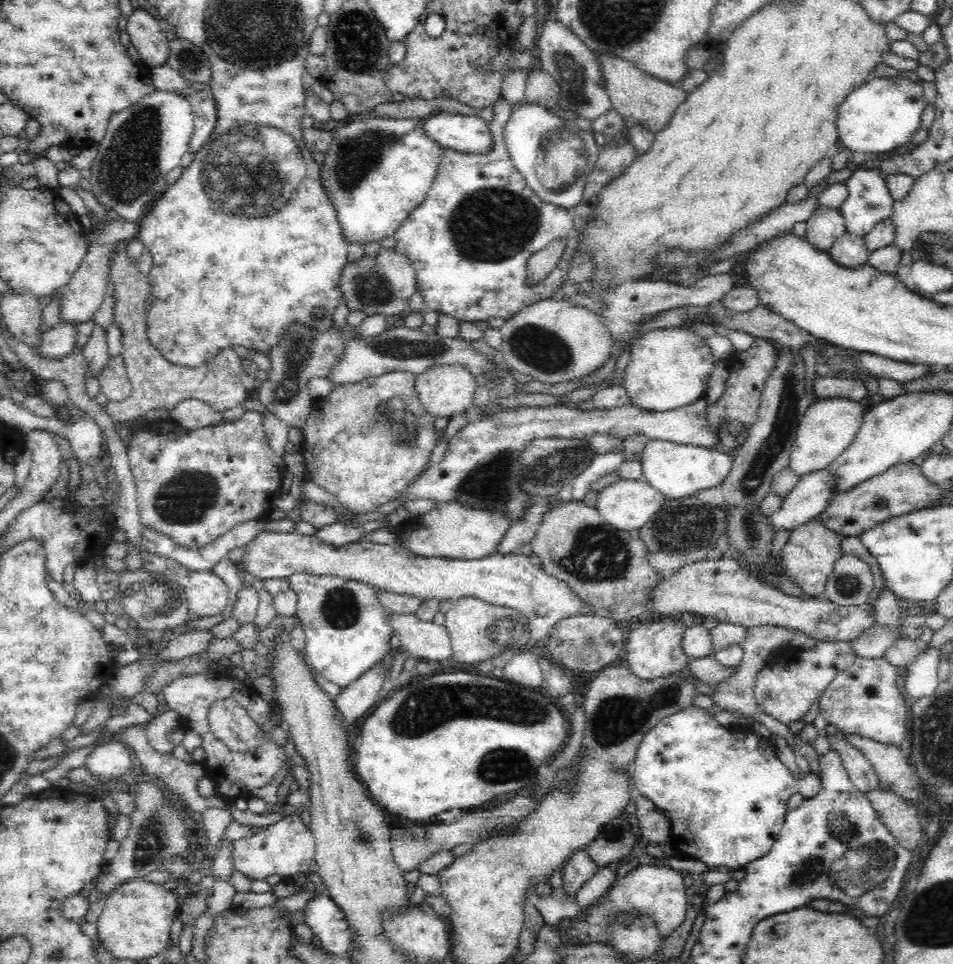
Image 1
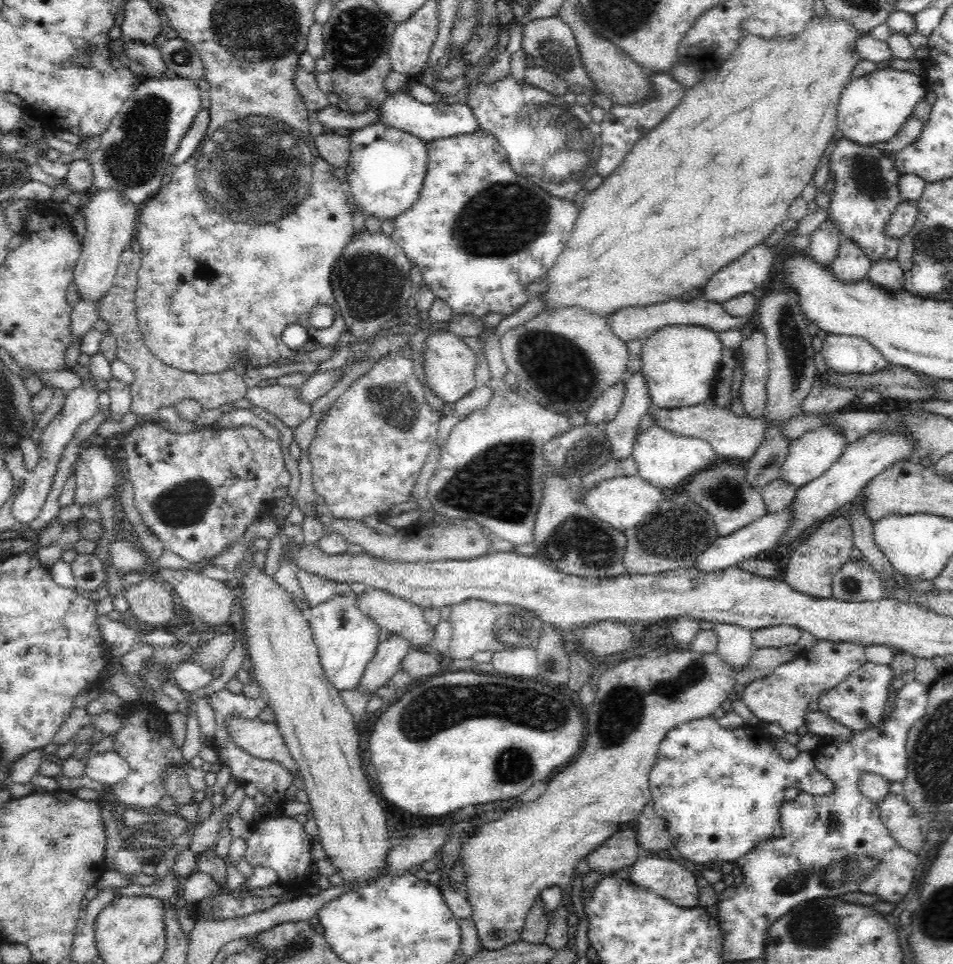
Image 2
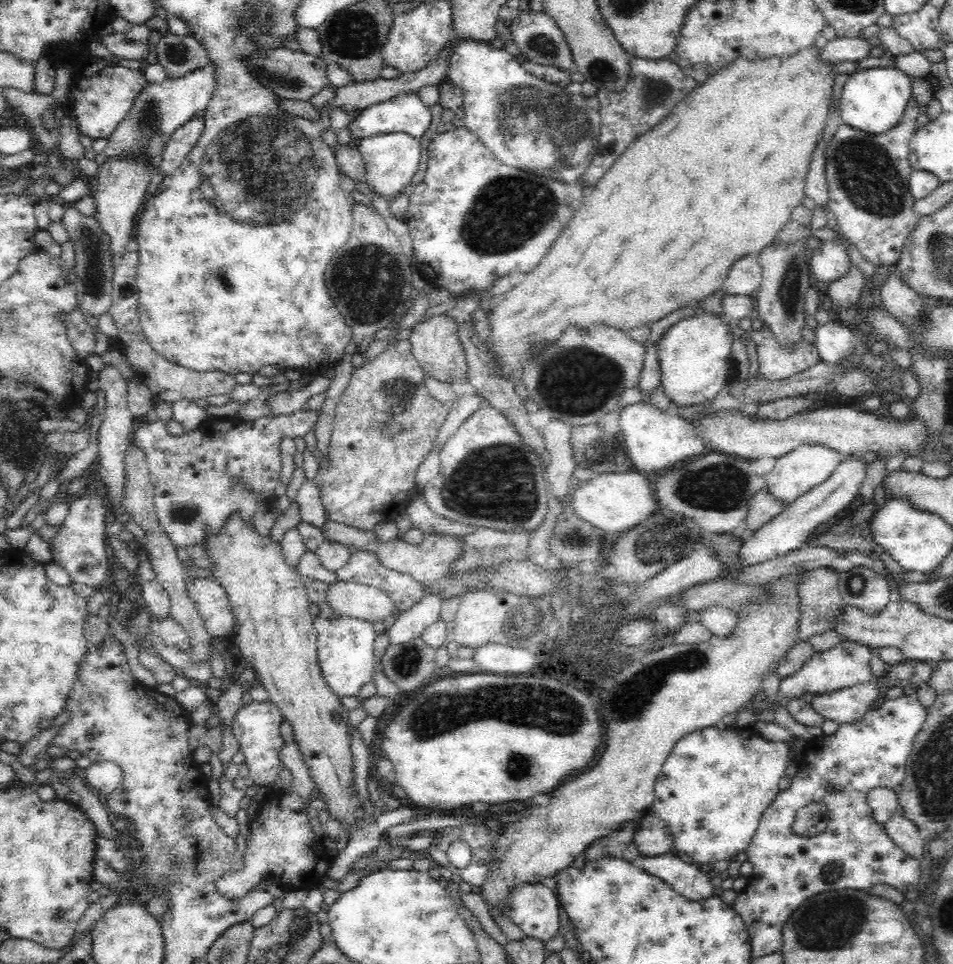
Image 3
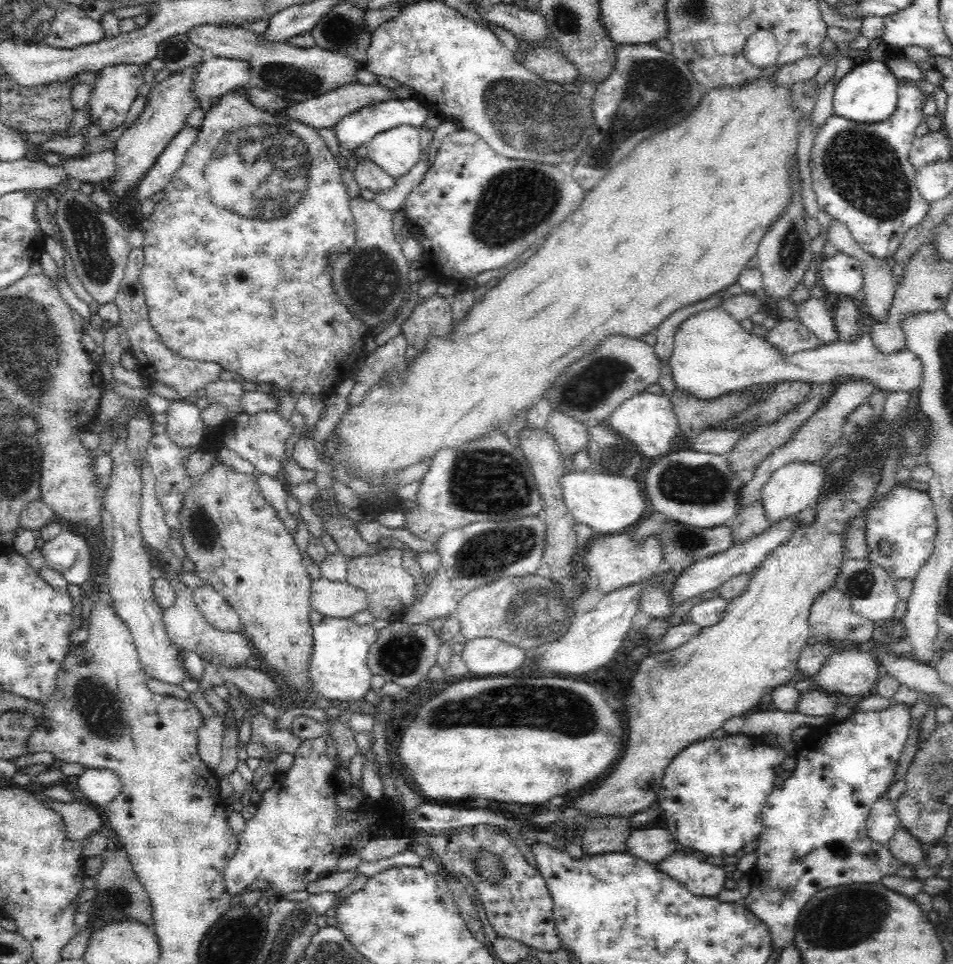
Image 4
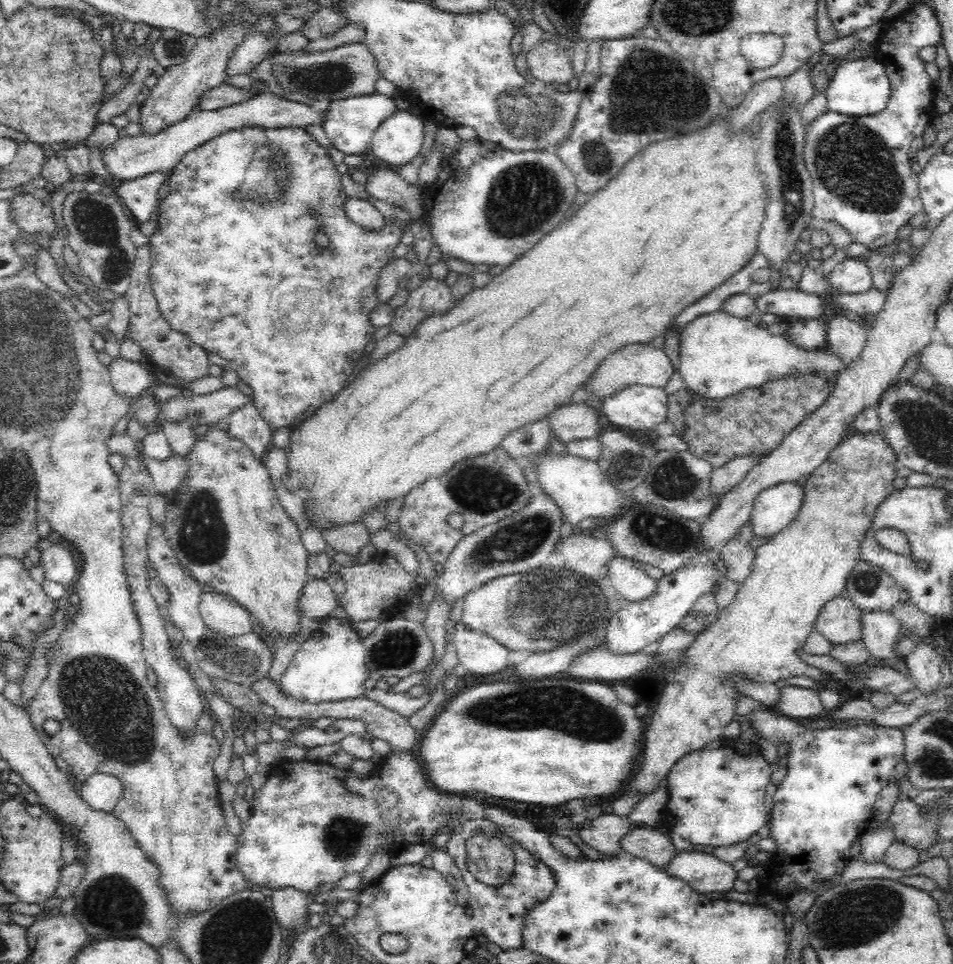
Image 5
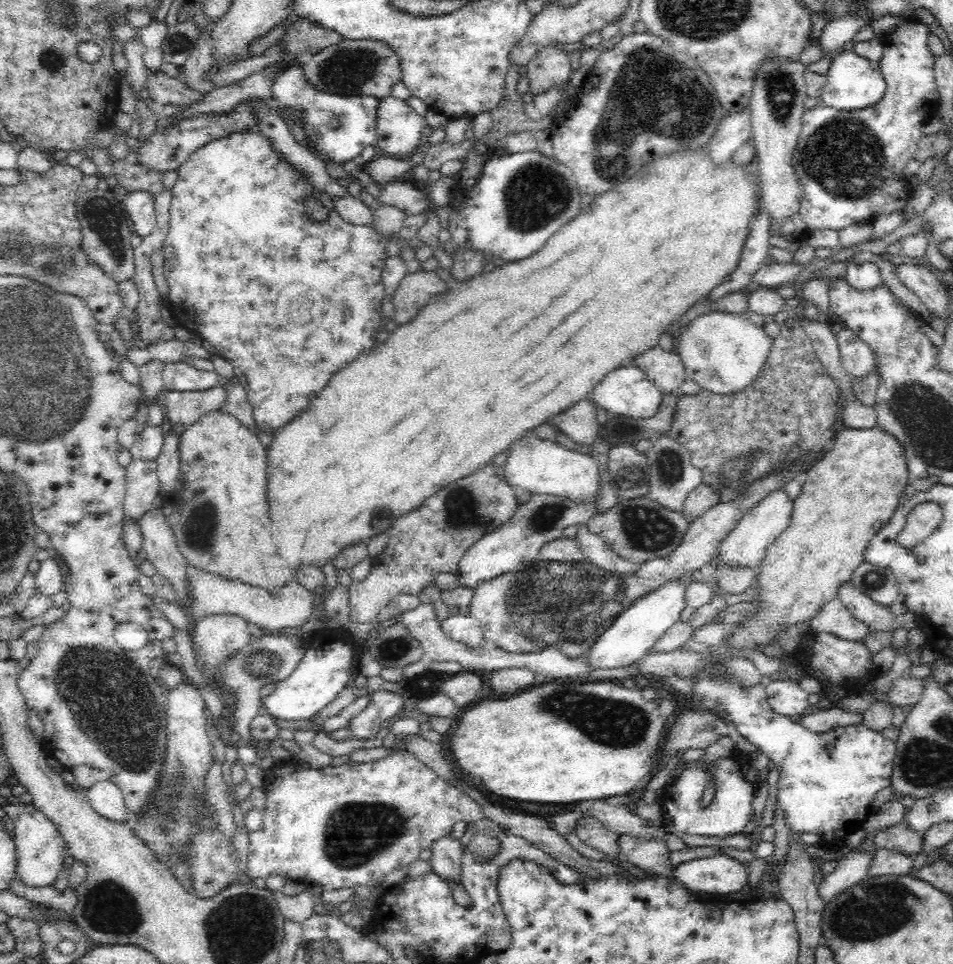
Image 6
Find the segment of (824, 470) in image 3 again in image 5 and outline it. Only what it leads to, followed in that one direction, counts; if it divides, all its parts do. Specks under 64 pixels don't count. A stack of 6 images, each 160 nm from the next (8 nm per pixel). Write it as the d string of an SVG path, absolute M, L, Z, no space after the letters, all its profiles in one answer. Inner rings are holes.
M786 481L763 490L752 504L748 525L752 538L770 538L786 528L802 506L802 486Z

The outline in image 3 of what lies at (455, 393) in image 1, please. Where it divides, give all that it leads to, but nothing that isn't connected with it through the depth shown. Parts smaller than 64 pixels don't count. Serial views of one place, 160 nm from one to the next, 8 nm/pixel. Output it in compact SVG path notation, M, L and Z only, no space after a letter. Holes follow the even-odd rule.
M442 313L418 322L412 328L409 344L414 359L420 364L421 369L424 369L424 373L440 382L449 382L449 384L456 384L457 387L463 387L463 385L468 385L468 369L465 353L457 333L455 320L447 313Z

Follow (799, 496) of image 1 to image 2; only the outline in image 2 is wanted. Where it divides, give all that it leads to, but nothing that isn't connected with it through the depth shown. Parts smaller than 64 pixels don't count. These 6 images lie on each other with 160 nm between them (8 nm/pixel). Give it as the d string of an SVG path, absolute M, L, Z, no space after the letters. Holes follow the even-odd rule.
M790 506L779 513L766 513L762 518L748 523L746 526L736 530L736 532L714 539L714 542L704 552L701 552L691 564L691 568L706 573L714 573L720 569L734 567L740 560L756 557L762 550L768 550L784 534L788 524L790 524Z

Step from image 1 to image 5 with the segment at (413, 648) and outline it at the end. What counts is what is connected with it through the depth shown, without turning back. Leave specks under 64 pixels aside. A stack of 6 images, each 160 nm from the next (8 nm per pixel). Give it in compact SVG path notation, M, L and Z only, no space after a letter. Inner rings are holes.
M309 579L304 584L298 601L300 615L316 619L327 617L339 604L334 591L324 579Z

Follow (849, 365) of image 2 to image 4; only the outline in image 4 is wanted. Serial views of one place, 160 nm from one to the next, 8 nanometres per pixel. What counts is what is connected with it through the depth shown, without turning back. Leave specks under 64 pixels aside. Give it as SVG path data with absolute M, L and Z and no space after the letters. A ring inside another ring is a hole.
M808 296L806 300L795 303L798 320L812 330L822 345L837 342L832 314L825 302L825 296L823 298Z

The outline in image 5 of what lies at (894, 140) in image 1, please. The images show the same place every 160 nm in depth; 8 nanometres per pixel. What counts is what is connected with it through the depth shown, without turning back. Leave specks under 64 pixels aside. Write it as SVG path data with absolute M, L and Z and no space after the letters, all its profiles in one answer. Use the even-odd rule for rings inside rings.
M878 57L844 60L830 68L830 79L824 90L828 111L850 116L878 114L884 110L890 98L888 75Z

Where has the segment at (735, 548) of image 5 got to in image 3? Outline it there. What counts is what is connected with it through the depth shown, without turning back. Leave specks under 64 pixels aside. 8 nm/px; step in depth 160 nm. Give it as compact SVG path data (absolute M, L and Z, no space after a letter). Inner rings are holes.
M764 488L750 499L748 512L746 512L742 526L756 532L767 522L770 522L782 509L782 503Z

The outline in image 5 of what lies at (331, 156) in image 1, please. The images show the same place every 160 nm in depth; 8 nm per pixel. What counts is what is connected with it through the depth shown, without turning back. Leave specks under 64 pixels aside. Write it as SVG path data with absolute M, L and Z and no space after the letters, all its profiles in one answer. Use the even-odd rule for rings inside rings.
M397 108L374 132L368 149L393 169L419 155L425 124L410 110Z

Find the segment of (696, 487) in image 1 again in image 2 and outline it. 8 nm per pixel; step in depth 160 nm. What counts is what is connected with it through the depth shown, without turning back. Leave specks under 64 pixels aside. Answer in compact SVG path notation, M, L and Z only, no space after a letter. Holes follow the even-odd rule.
M653 424L650 428L644 428L644 430L636 430L630 454L636 462L637 474L644 481L650 482L652 486L658 486L658 488L682 486L697 473L716 465L723 459L705 440L680 436L657 426L657 424Z

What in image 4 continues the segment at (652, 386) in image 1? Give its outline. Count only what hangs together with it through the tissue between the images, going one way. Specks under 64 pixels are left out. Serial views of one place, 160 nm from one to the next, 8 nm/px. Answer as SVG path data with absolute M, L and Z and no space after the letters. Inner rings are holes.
M722 308L699 312L683 322L674 338L670 362L676 388L701 400L782 381L821 385L847 378L870 380L878 389L889 392L914 391L920 389L924 378L924 365L918 355L907 349L898 354L881 354L869 334L860 335L854 344L834 342L814 351L782 355L766 338L758 337L752 329L742 328L740 322Z

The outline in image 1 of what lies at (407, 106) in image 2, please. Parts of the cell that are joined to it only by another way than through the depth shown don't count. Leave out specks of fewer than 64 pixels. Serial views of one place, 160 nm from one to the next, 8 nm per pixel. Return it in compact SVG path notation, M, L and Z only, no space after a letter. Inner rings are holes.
M442 110L420 120L425 133L443 148L484 154L492 146L489 127L477 115Z

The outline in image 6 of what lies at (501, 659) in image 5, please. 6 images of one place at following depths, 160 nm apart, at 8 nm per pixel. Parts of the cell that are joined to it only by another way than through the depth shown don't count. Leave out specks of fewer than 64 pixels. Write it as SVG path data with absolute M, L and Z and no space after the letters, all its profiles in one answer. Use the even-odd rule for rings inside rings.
M448 614L446 618L438 620L438 625L449 639L465 644L469 648L489 646L483 638L480 623L472 618L472 615Z

